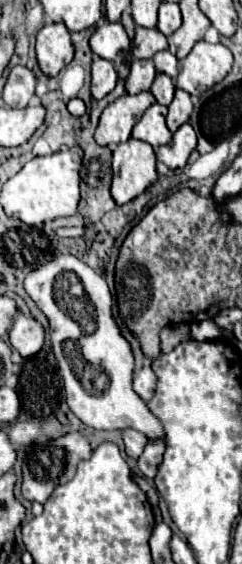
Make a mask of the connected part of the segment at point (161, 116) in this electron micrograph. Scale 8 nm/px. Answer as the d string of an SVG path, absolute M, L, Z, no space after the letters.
M161 104L149 106L141 116L141 120L135 124L131 136L149 142L153 148L169 144L171 132L165 124L165 114L167 114L167 106L161 106Z

